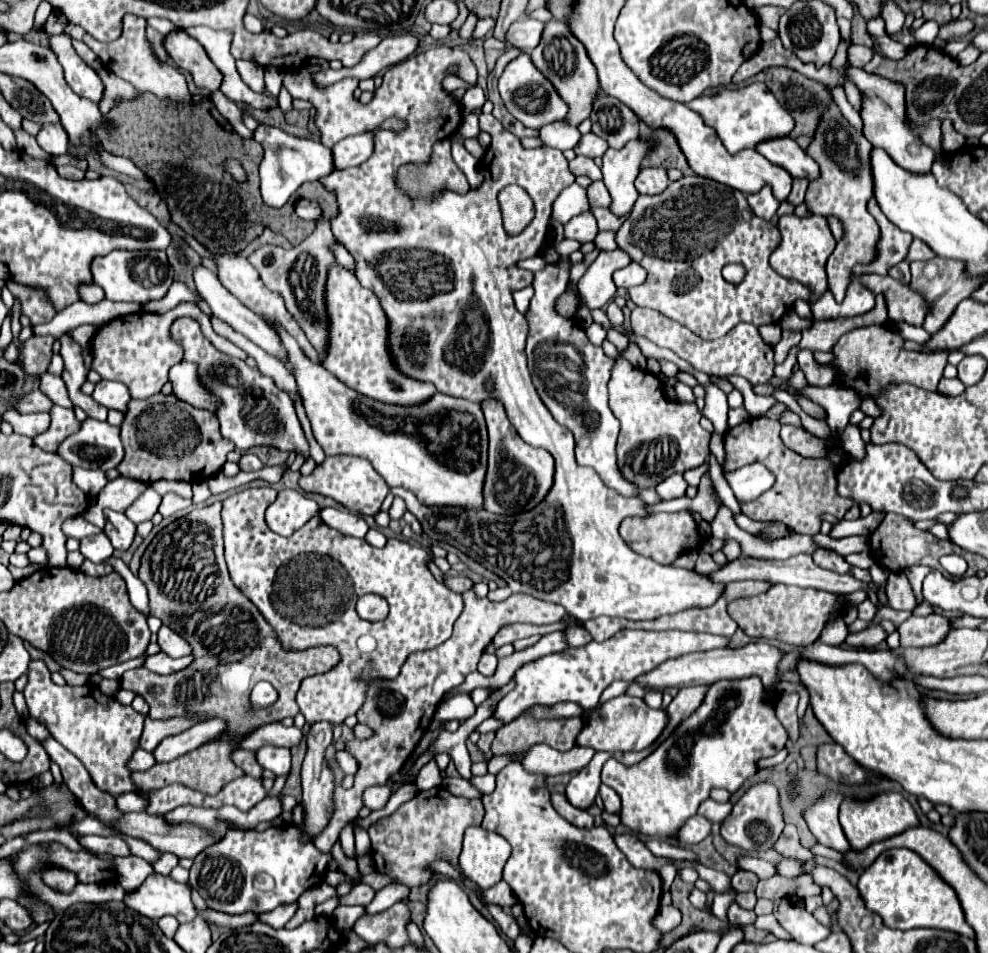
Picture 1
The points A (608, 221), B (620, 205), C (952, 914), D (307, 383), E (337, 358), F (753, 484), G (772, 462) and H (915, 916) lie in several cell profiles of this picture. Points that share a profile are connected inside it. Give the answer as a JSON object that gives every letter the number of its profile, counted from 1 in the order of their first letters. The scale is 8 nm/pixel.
{"A":1,"B":2,"C":3,"D":4,"E":5,"F":6,"G":7,"H":3}

